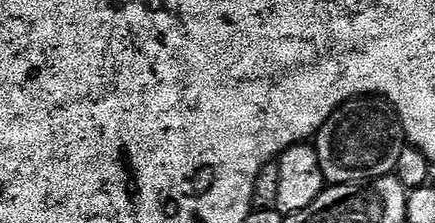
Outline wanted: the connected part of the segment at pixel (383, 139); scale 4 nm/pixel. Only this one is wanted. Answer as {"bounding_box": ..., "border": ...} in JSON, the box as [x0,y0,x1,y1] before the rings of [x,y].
{"bounding_box":[314,97,406,184],"border":[[[379,97],[351,99],[341,105],[314,136],[325,184],[365,183],[393,174],[406,145],[396,108]]]}

